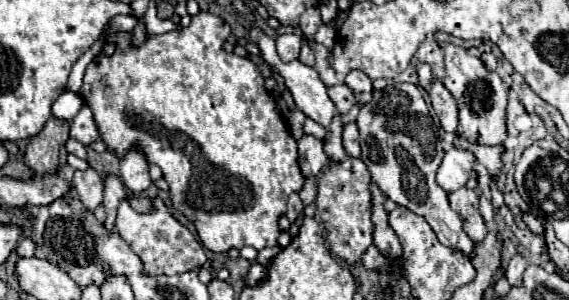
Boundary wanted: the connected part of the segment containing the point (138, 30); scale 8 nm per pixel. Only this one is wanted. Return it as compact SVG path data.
M139 19L137 25L135 25L135 29L131 31L131 45L139 47L139 45L145 43L145 39L147 39L147 35L145 35L145 21Z

